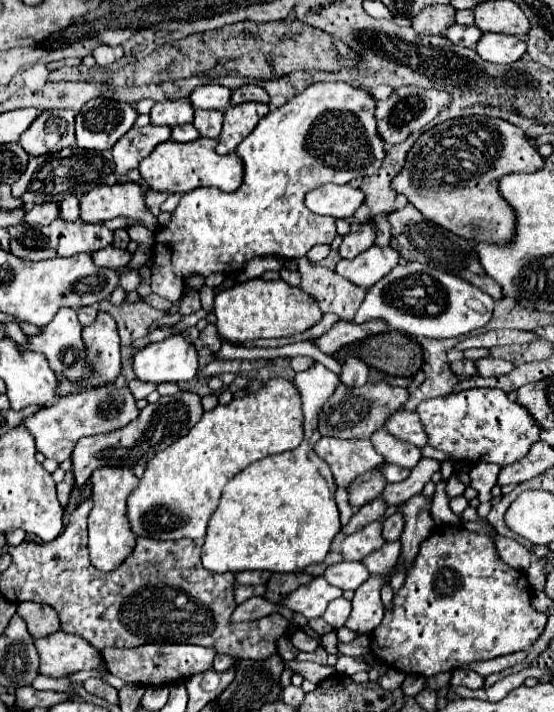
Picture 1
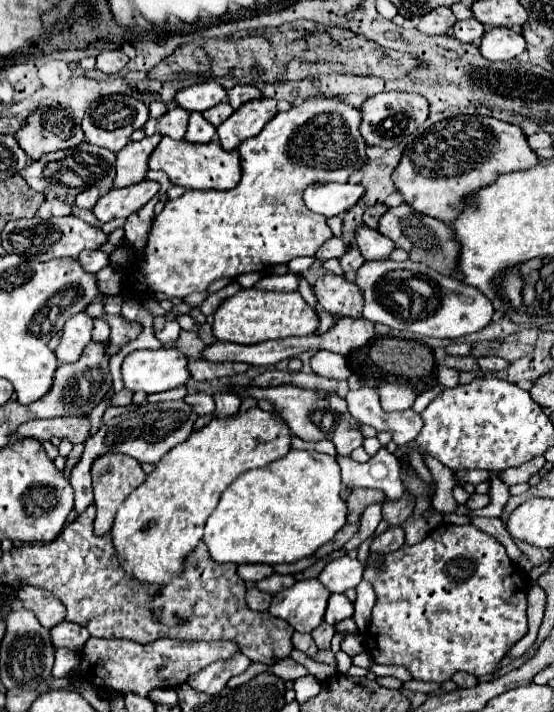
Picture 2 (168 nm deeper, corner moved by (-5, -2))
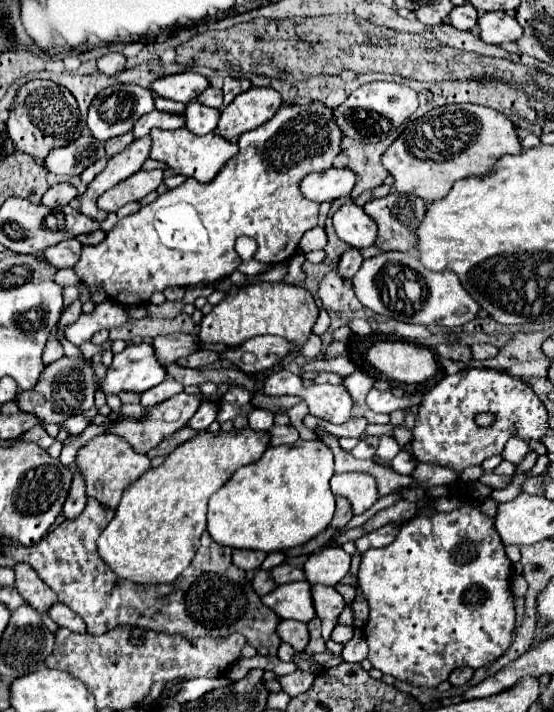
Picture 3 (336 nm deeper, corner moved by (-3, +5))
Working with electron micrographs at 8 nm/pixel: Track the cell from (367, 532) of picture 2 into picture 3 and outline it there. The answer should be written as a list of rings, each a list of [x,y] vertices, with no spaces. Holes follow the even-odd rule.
[[[362,472],[334,474],[330,486],[336,496],[344,496],[350,500],[354,514],[366,512],[378,500],[376,480],[370,474],[362,474]]]

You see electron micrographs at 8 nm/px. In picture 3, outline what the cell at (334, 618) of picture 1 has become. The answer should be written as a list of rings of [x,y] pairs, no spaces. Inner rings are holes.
[[[322,584],[312,586],[312,602],[314,602],[316,616],[322,620],[322,636],[324,640],[328,640],[346,604],[332,586],[322,586]]]

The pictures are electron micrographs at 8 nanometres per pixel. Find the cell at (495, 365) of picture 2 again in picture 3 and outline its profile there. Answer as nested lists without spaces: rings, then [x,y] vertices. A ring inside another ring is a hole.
[[[474,344],[472,346],[472,358],[474,360],[486,360],[486,358],[494,358],[498,354],[498,348],[492,344]]]

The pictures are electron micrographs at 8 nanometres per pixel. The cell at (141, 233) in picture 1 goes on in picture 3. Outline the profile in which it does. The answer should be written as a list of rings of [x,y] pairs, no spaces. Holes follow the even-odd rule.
[[[150,136],[134,140],[124,152],[112,156],[108,160],[108,166],[88,184],[86,192],[78,196],[80,200],[80,212],[92,220],[106,220],[106,212],[97,207],[96,201],[104,191],[114,187],[119,182],[126,180],[128,176],[136,174],[150,152]]]

